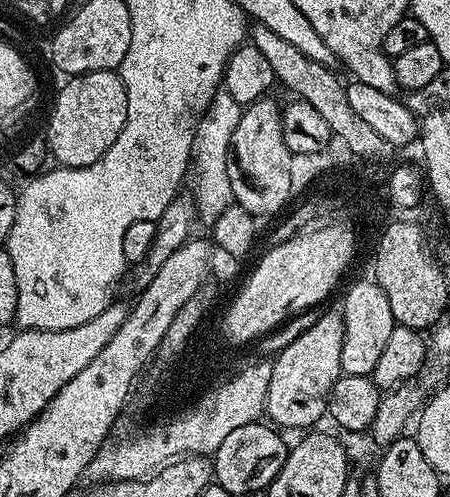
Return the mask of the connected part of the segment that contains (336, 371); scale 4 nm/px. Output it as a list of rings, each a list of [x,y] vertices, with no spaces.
[[[339,311],[320,316],[309,328],[304,328],[271,361],[272,373],[266,394],[266,416],[277,429],[308,430],[328,411],[328,395],[334,382],[342,375],[342,338],[344,317]]]

